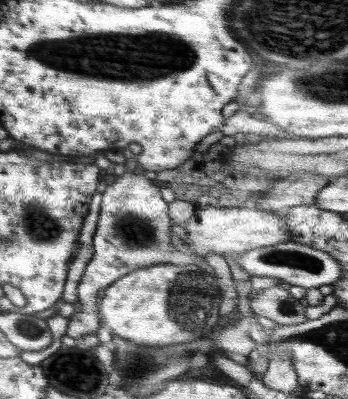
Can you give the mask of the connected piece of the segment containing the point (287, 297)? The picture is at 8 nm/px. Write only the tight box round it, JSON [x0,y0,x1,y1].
[250,285,308,325]

